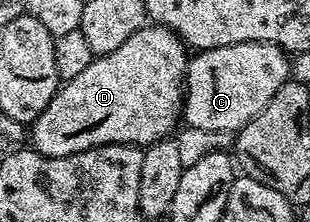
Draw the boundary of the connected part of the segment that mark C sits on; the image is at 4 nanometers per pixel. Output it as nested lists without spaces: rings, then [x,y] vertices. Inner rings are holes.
[[[242,42],[194,53],[187,63],[181,111],[187,126],[228,134],[255,119],[291,76],[290,57],[268,42]]]

